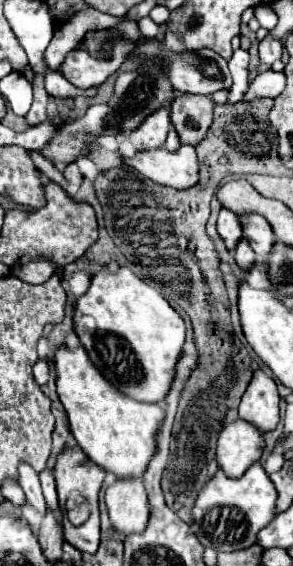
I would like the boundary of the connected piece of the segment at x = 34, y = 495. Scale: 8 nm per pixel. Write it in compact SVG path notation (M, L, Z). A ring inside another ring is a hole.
M20 464L20 486L26 494L26 500L44 516L48 512L44 496L42 496L42 488L40 488L40 480L38 474L28 466L28 464Z

